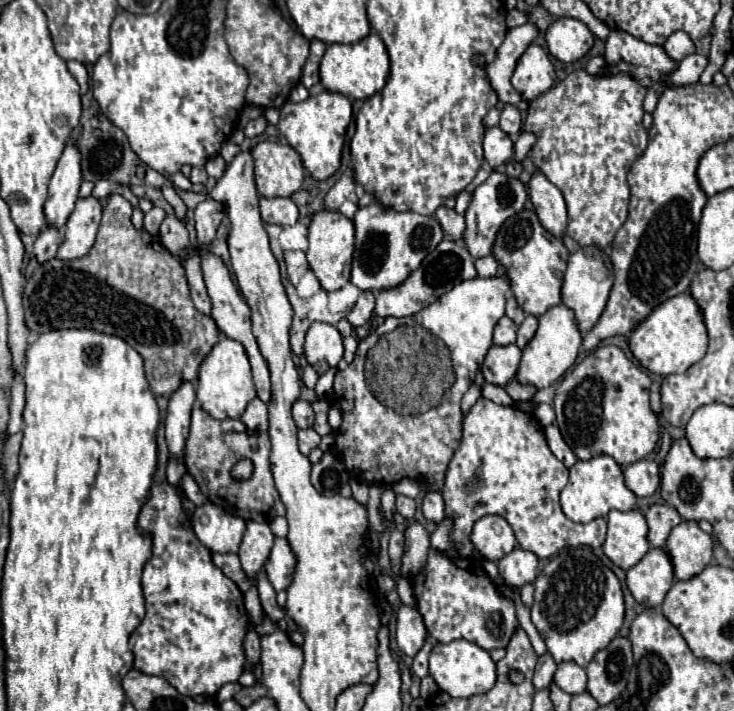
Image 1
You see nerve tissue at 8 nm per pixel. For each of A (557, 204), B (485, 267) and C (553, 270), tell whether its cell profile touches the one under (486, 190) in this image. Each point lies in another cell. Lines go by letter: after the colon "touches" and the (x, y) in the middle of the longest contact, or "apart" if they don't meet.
A: touches (527, 193)
B: touches (483, 256)
C: touches (501, 227)

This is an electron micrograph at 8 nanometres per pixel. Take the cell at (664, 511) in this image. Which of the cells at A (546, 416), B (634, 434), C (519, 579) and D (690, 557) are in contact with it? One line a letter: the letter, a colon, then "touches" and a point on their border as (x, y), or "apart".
A: apart
B: apart
C: apart
D: touches (670, 531)

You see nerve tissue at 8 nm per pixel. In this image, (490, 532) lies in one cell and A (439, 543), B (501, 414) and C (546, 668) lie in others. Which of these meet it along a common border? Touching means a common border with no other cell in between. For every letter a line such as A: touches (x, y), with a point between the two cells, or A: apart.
A: apart
B: touches (488, 515)
C: apart

